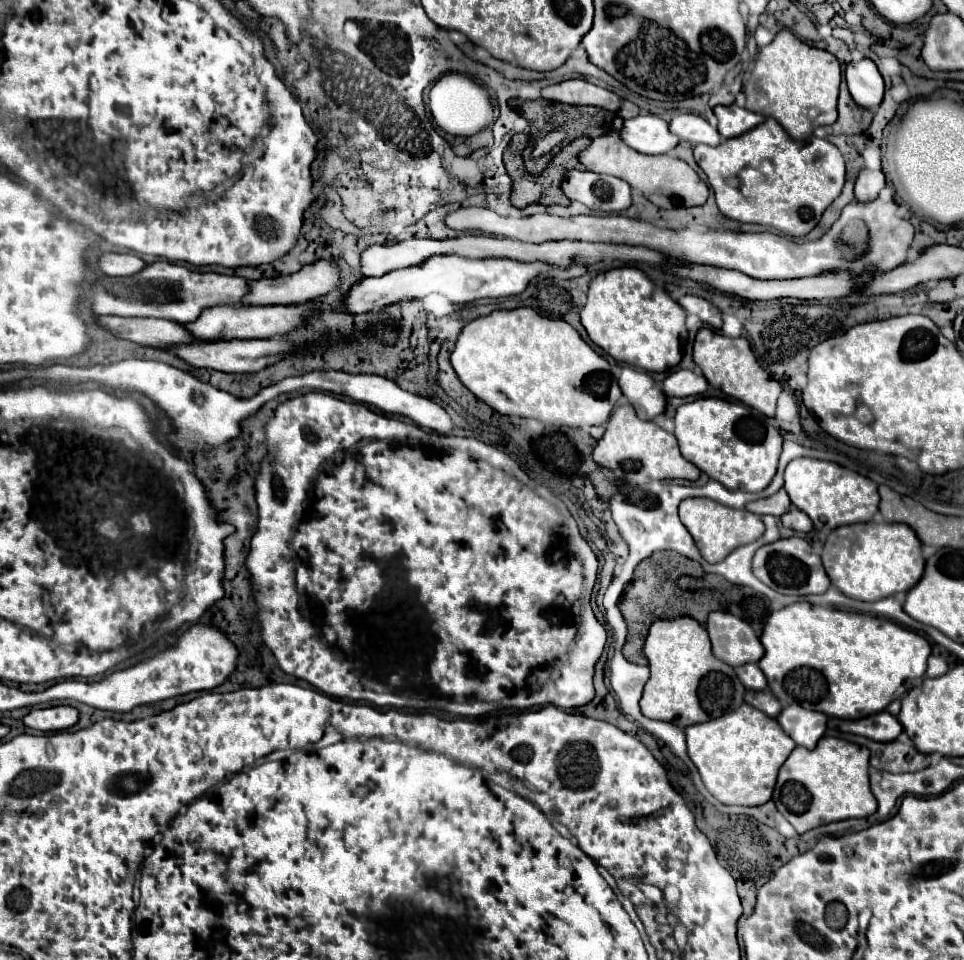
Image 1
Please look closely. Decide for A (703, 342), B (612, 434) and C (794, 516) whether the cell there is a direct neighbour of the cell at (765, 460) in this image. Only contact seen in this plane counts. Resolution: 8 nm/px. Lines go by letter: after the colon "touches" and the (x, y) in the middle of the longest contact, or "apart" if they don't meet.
A: touches (755, 410)
B: touches (682, 454)
C: apart

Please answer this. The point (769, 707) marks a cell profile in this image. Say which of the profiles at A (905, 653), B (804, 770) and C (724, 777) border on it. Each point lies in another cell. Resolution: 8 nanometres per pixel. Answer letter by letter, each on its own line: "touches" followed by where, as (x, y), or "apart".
A: touches (775, 696)
B: apart
C: touches (760, 710)

